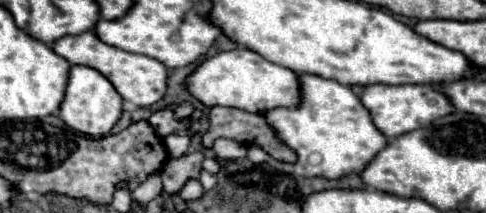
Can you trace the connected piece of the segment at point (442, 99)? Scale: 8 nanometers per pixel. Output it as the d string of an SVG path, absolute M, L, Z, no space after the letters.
M370 84L364 88L360 96L364 108L370 112L374 126L388 138L396 138L400 134L412 132L416 128L422 128L430 124L436 118L442 118L450 114L454 108L450 100L432 84L398 84L398 86L388 86L388 84Z

